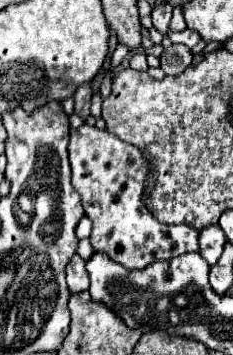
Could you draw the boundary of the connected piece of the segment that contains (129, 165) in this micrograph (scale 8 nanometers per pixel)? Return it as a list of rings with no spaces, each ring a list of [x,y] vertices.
[[[84,123],[82,127],[70,131],[68,155],[72,185],[82,195],[86,217],[92,221],[90,243],[96,251],[110,255],[110,259],[128,271],[198,251],[198,231],[194,231],[194,227],[164,225],[144,205],[142,195],[146,181],[152,175],[152,167],[138,147]]]

